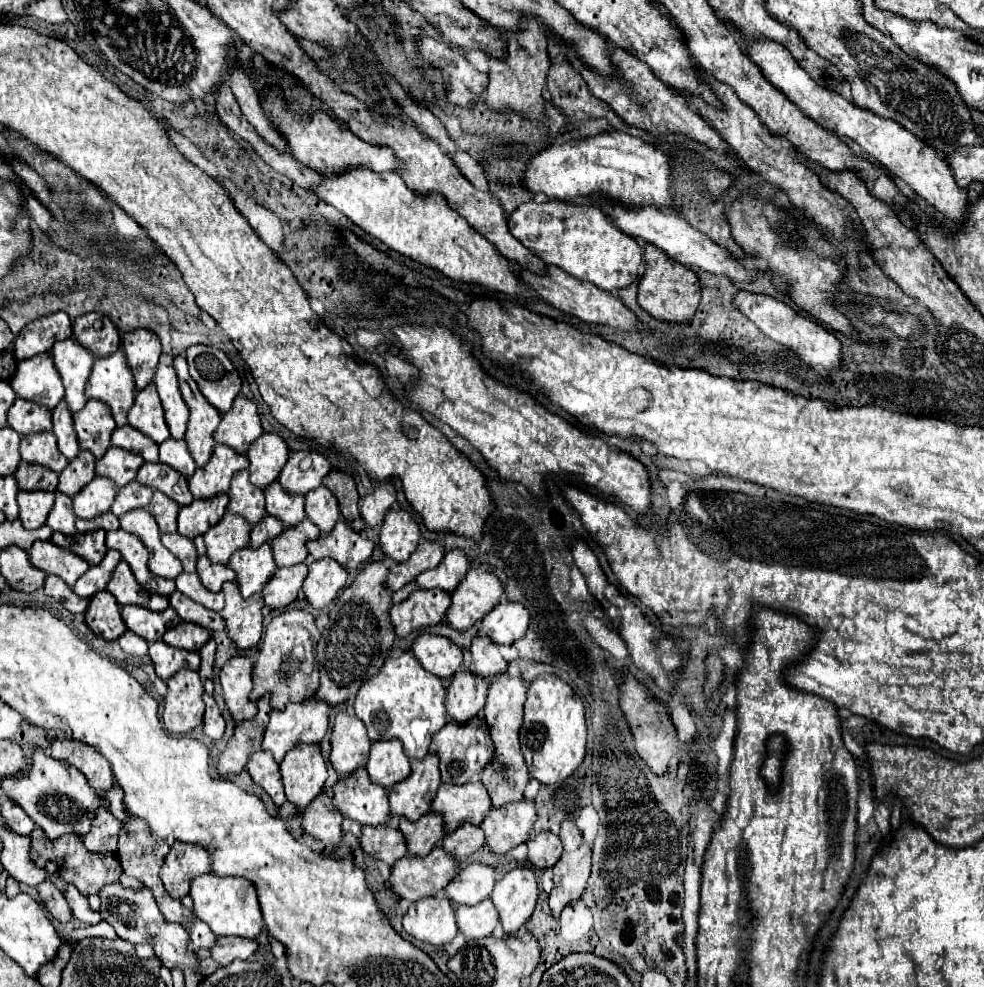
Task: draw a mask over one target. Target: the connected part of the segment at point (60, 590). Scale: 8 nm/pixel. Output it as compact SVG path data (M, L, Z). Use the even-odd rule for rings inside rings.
M47 576L45 578L45 594L51 596L53 600L59 600L69 612L73 614L81 614L87 610L87 604L89 600L87 598L79 598L61 578L55 578L55 576Z

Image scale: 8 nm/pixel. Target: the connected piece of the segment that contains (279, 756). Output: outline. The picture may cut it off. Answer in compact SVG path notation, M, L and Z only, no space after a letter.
M311 698L307 702L299 702L299 704L287 704L287 708L283 712L273 710L271 720L265 728L263 750L269 750L275 758L275 762L281 764L285 754L289 750L297 748L299 744L319 744L329 728L329 710L331 710L331 706L327 706L325 702L319 702L317 698Z

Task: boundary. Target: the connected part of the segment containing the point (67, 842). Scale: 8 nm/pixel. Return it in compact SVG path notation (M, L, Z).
M35 828L35 832L31 832L31 860L37 866L45 866L47 860L53 860L59 866L61 876L69 884L73 884L83 896L99 894L101 888L105 888L109 884L117 884L119 876L123 874L121 862L113 852L89 852L83 846L81 838L75 834L65 834L63 838L49 840L41 828Z

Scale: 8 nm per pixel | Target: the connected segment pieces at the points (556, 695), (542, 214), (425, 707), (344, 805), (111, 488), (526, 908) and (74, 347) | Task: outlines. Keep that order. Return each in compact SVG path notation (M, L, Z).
M543 674L535 678L527 690L525 720L519 732L521 752L531 776L541 784L557 784L569 778L585 758L587 726L583 702L557 676Z
M563 200L525 202L509 216L509 232L543 262L559 266L563 272L587 280L605 292L631 286L643 262L635 238L619 232L597 206L581 206Z
M403 652L401 656L387 658L379 674L359 688L353 708L367 726L373 742L399 738L409 758L423 758L429 750L431 736L449 722L445 696L447 690L443 682L435 674L427 672L413 652Z
M365 768L339 778L333 784L333 806L345 816L361 824L387 824L389 806L383 786L369 780Z
M93 478L75 498L75 514L77 518L91 520L99 514L109 512L115 500L115 484L109 478Z
M515 868L493 888L491 900L499 912L505 934L515 934L533 914L537 904L537 880L533 870Z
M73 338L57 342L51 348L51 356L65 388L67 406L71 412L79 412L87 402L83 392L95 358L91 358L91 354L87 354Z

